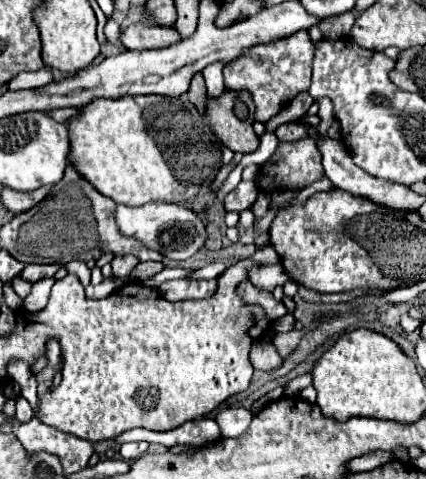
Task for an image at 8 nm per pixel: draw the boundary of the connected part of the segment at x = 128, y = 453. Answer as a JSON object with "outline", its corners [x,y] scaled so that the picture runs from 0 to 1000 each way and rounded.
{"outline":[[[293,923],[293,927],[284,931],[284,952],[289,952],[293,960],[312,965],[312,960],[331,956],[331,952],[345,944],[345,935],[350,935],[350,923]]]}

